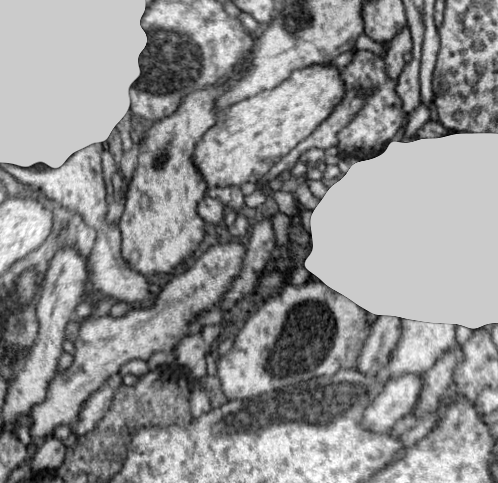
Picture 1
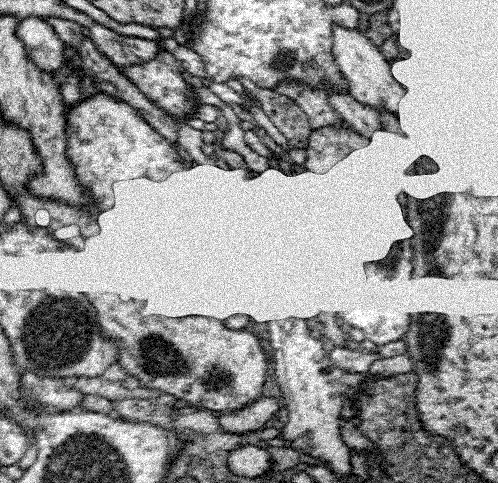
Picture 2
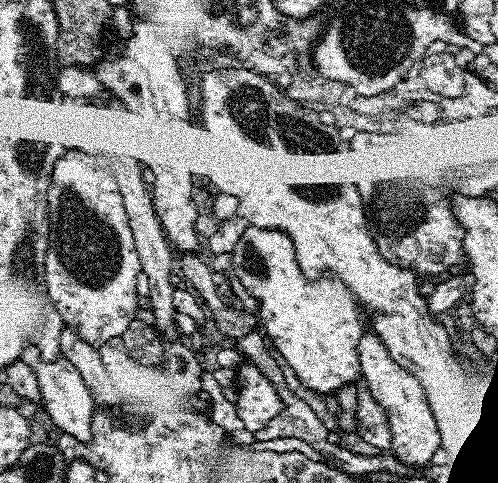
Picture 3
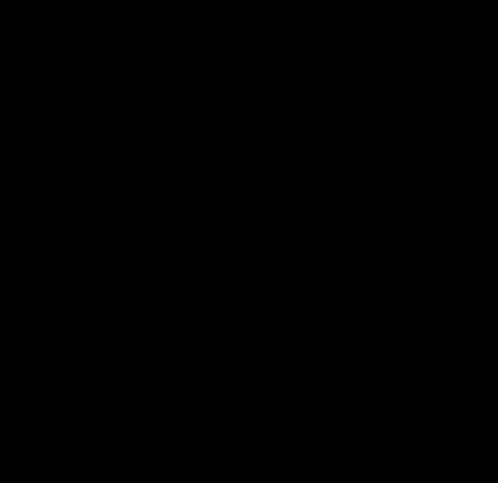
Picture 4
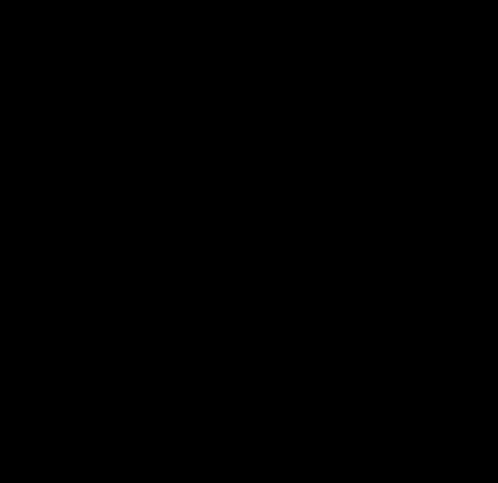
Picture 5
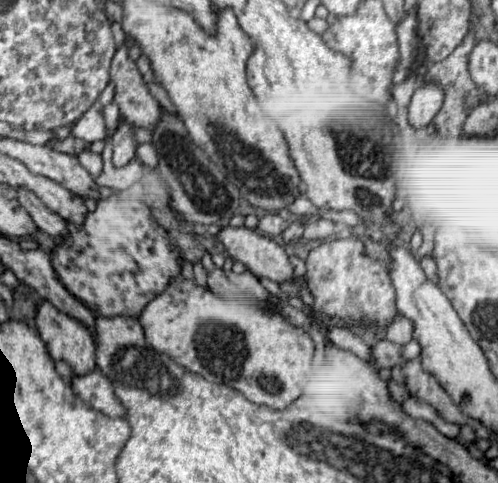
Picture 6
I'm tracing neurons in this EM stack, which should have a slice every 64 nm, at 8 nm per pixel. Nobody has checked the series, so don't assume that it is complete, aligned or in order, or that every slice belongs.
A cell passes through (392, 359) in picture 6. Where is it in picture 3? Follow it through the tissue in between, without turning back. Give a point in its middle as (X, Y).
(120, 22)

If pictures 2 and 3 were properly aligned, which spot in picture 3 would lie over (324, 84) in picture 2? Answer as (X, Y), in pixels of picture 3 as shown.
(101, 376)

